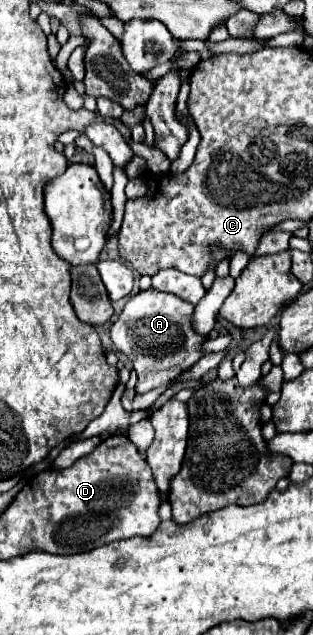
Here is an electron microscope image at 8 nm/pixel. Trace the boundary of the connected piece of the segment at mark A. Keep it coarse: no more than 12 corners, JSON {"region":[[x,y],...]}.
{"region":[[130,296],[110,336],[148,392],[202,356],[194,306]]}

